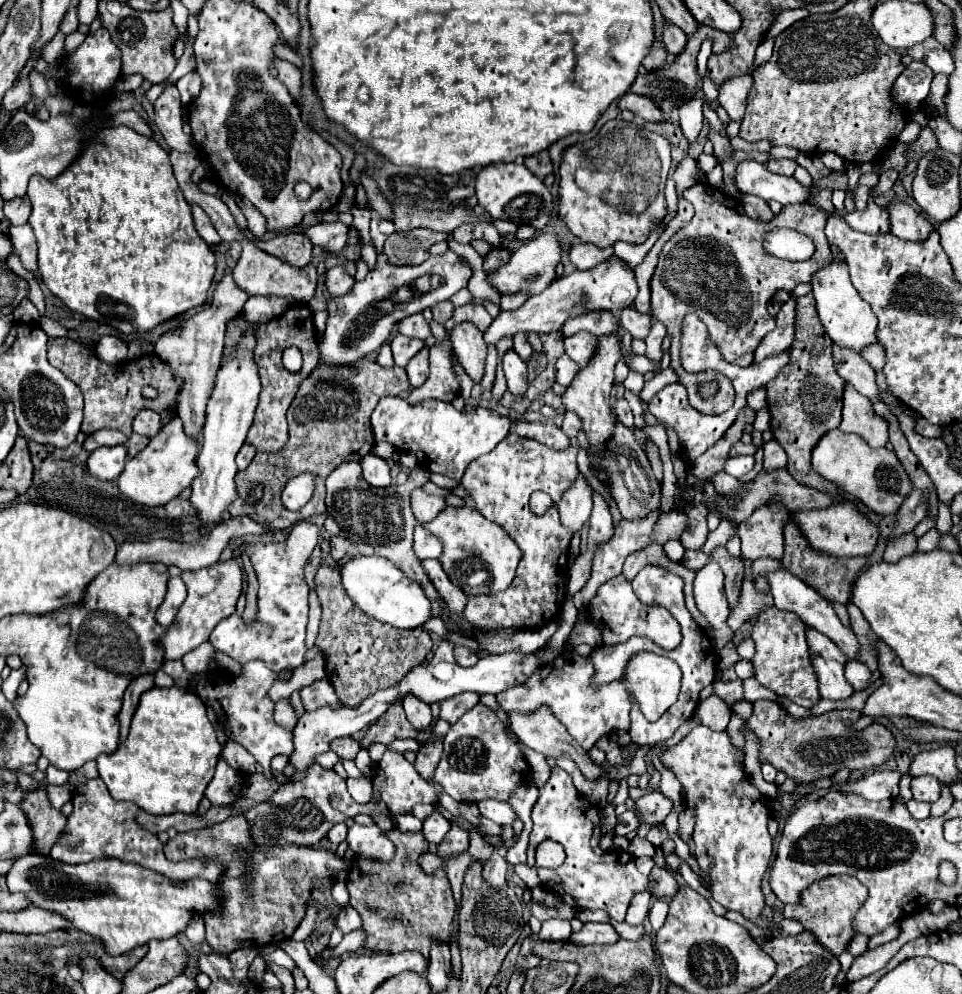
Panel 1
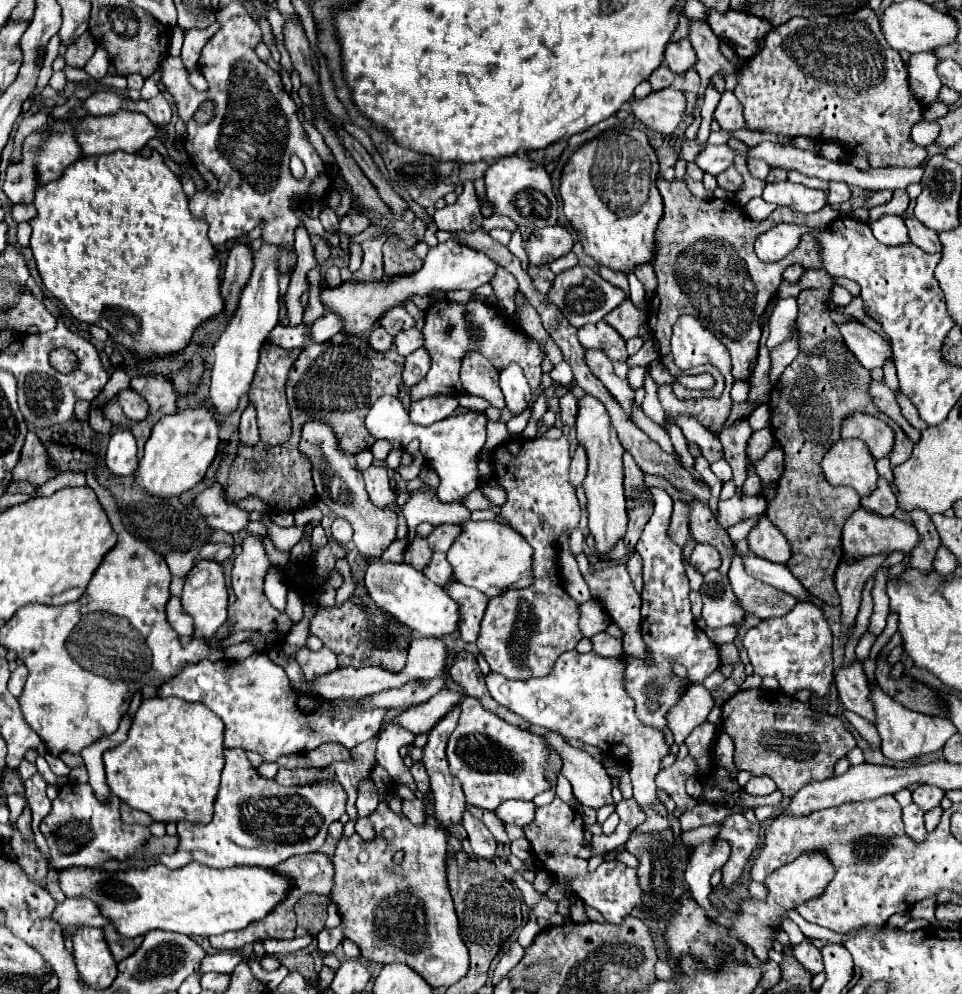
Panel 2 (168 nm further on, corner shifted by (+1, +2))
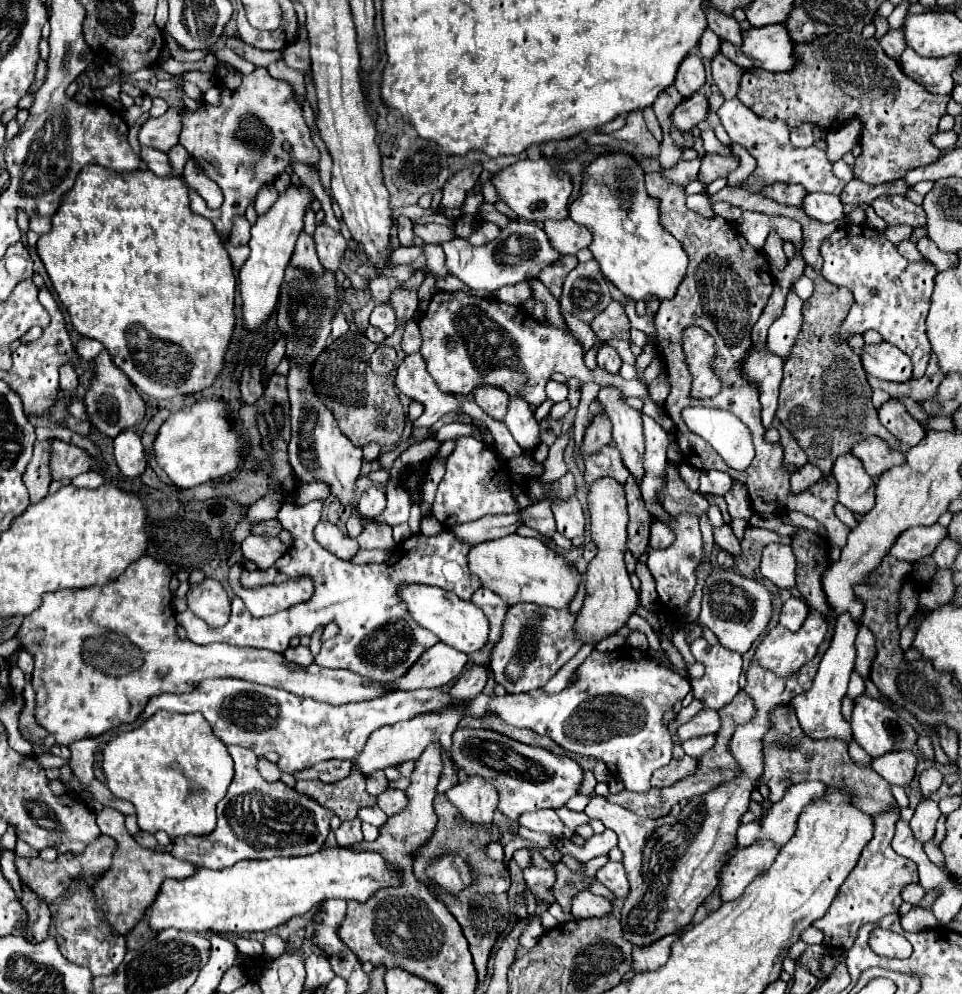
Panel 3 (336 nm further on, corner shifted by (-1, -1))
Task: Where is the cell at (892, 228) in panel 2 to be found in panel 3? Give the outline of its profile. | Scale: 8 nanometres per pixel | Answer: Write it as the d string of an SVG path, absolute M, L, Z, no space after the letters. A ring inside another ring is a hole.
M906 239L906 241L898 243L898 245L896 245L896 251L898 251L902 257L906 257L906 259L924 259L924 257L920 255L920 251L916 249L916 243L914 243L912 239Z

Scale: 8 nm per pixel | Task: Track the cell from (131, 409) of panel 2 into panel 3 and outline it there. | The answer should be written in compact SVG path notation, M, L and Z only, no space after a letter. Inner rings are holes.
M102 351L96 359L94 359L94 379L92 385L84 397L86 403L86 411L90 415L92 425L102 431L108 437L116 437L120 431L124 429L132 429L134 425L138 425L144 415L146 415L146 403L142 399L142 395L134 389L134 385L130 383L130 379L112 363L108 351Z

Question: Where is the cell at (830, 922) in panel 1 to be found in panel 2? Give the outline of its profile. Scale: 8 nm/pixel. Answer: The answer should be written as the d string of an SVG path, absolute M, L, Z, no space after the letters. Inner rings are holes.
M804 940L804 942L800 942L798 946L794 946L794 948L792 948L792 954L794 954L794 958L796 958L812 976L816 976L816 974L822 972L824 966L822 966L820 950L814 948L814 946L810 944L810 940Z

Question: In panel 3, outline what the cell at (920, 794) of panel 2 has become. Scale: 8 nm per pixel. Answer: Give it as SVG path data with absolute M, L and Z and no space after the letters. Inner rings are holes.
M922 799L916 807L914 817L910 819L910 827L916 835L918 841L926 843L928 839L934 837L934 825L936 819L940 817L940 809L938 809L938 801L934 799Z

